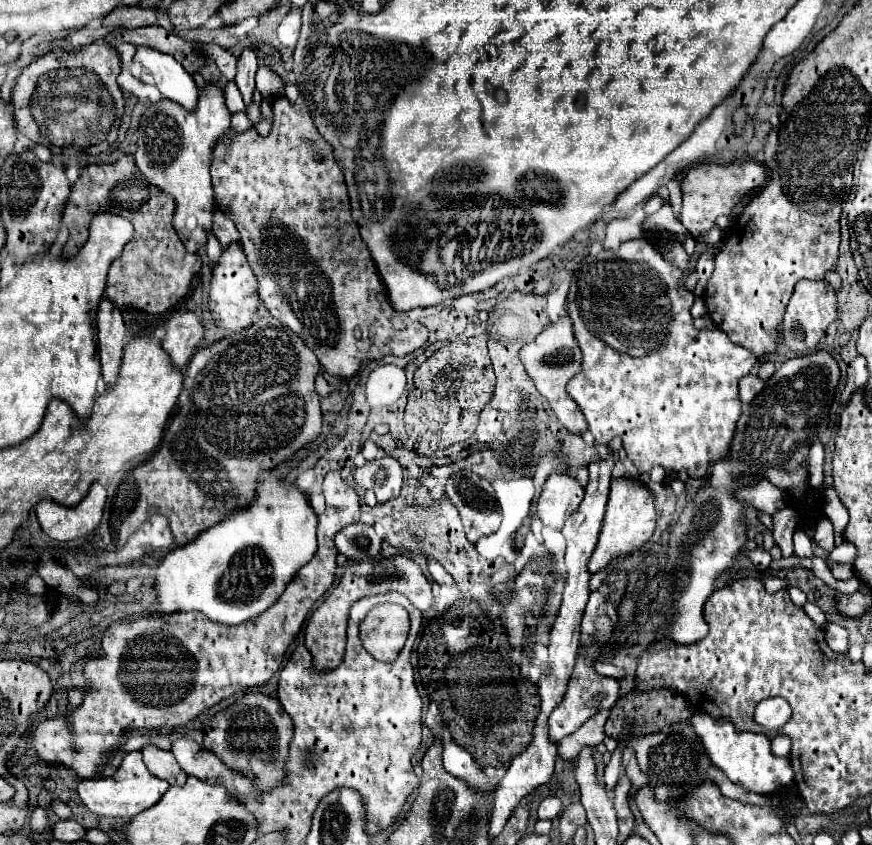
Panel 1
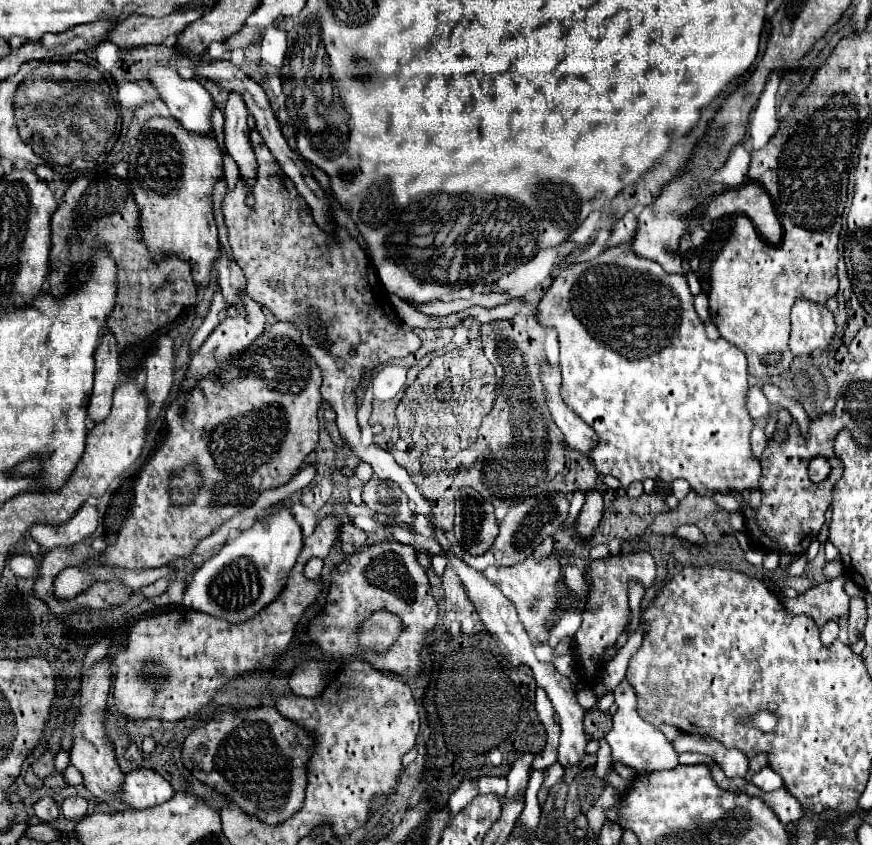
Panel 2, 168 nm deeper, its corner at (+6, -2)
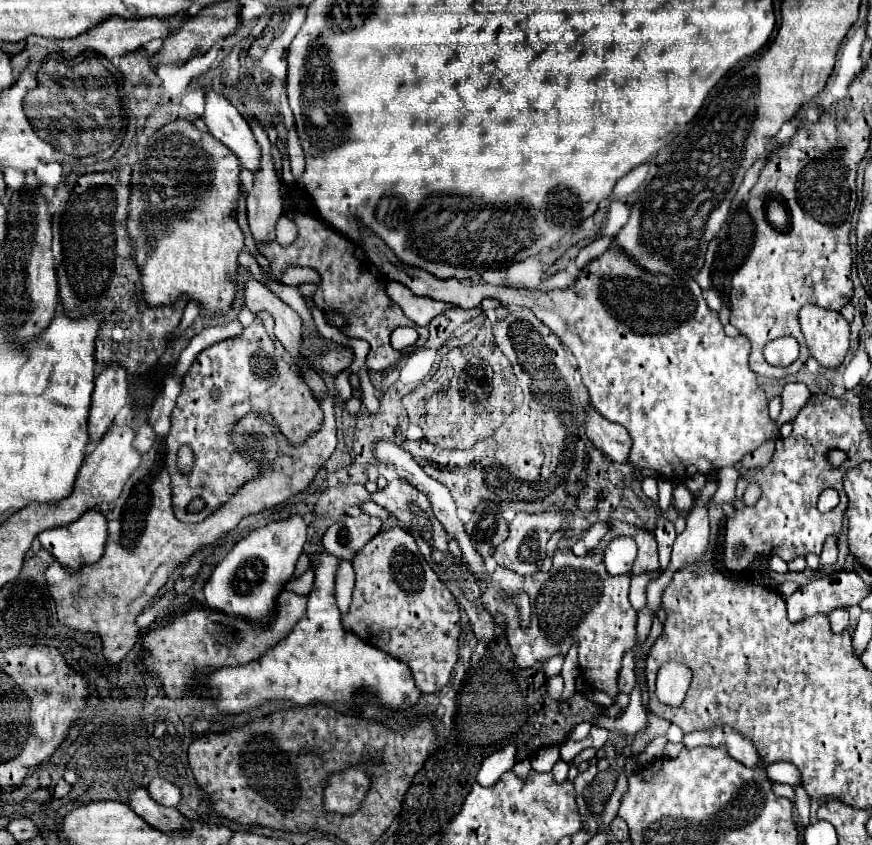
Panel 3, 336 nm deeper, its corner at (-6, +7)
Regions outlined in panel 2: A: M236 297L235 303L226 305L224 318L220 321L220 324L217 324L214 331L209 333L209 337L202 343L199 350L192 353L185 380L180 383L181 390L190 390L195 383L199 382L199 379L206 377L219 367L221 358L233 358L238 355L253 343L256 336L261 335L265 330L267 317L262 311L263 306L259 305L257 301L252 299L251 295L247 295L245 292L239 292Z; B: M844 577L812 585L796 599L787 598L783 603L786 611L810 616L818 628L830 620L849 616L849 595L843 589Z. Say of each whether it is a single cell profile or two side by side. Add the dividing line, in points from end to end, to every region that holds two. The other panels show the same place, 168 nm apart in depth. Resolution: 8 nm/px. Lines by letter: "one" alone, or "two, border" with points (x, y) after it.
A: one
B: one

